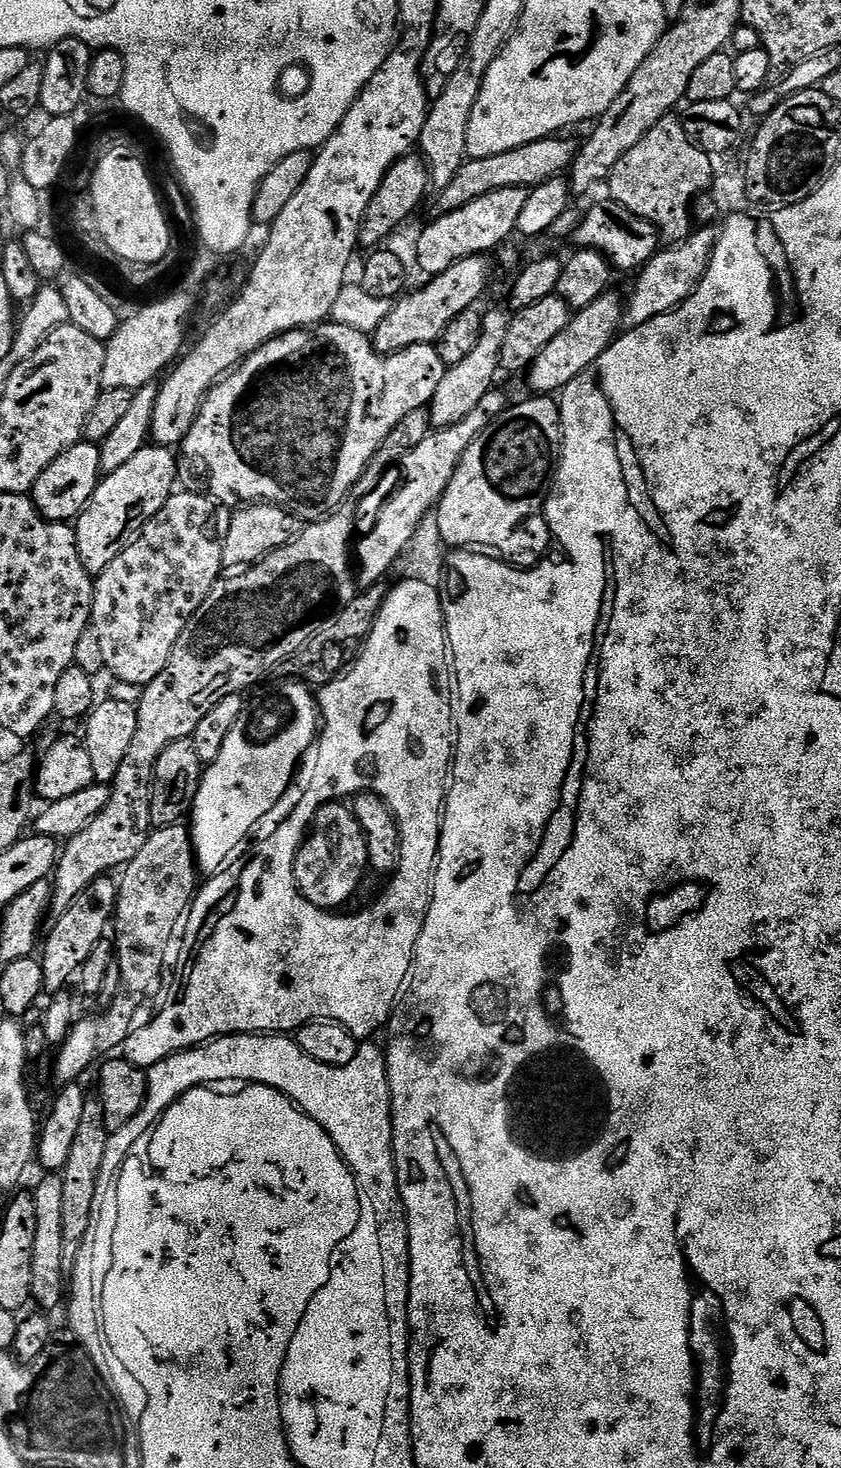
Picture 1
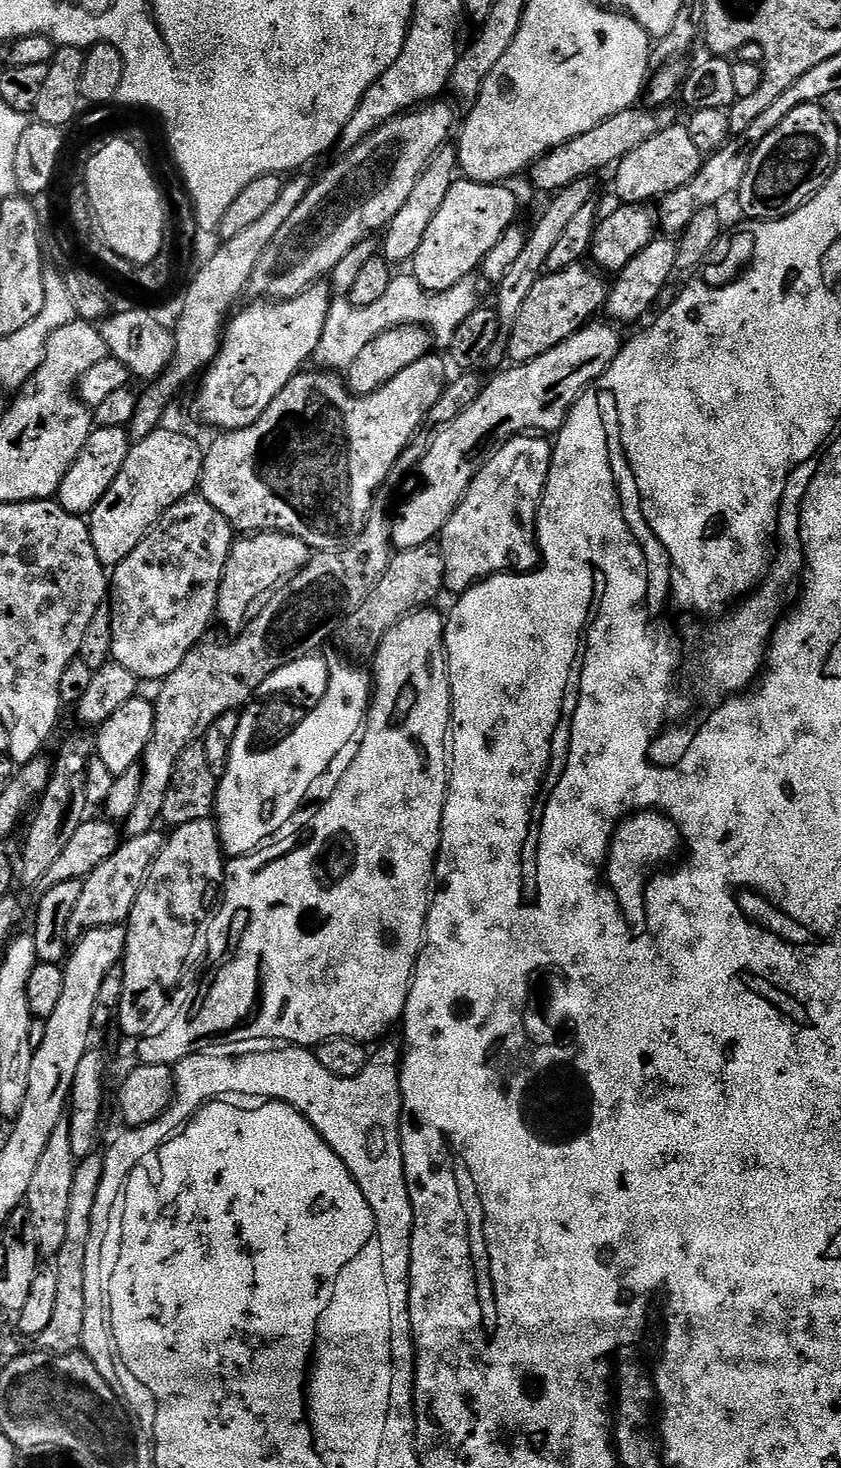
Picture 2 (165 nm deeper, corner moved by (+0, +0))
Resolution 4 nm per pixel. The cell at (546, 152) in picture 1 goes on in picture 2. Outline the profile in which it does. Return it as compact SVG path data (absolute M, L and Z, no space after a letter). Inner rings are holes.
M633 106L630 108L627 108L625 112L619 112L618 114L614 114L612 117L610 117L606 122L602 122L598 126L594 126L594 130L586 130L586 134L578 134L578 138L574 138L570 142L566 142L562 146L558 146L554 150L547 152L546 155L544 155L542 158L538 158L534 161L531 168L528 169L526 176L527 179L532 179L532 184L534 187L537 188L540 192L548 192L547 194L555 194L560 192L562 189L564 189L566 186L570 186L570 182L578 182L579 180L586 180L592 177L595 177L597 174L595 172L600 172L603 170L603 168L611 169L613 166L619 164L620 160L622 158L626 158L626 154L630 154L630 150L638 150L638 146L642 146L644 142L649 140L650 138L654 138L656 134L663 131L664 128L669 128L673 124L677 123L678 116L676 116L675 107L672 106L660 106L657 107L655 110L648 110L652 112L642 112L638 106Z

